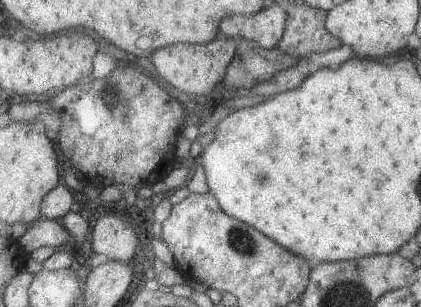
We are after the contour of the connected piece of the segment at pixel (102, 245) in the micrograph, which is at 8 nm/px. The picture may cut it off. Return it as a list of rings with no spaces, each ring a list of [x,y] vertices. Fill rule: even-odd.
[[[99,211],[93,237],[87,248],[94,253],[107,255],[109,260],[131,263],[137,249],[134,222],[115,212]]]

